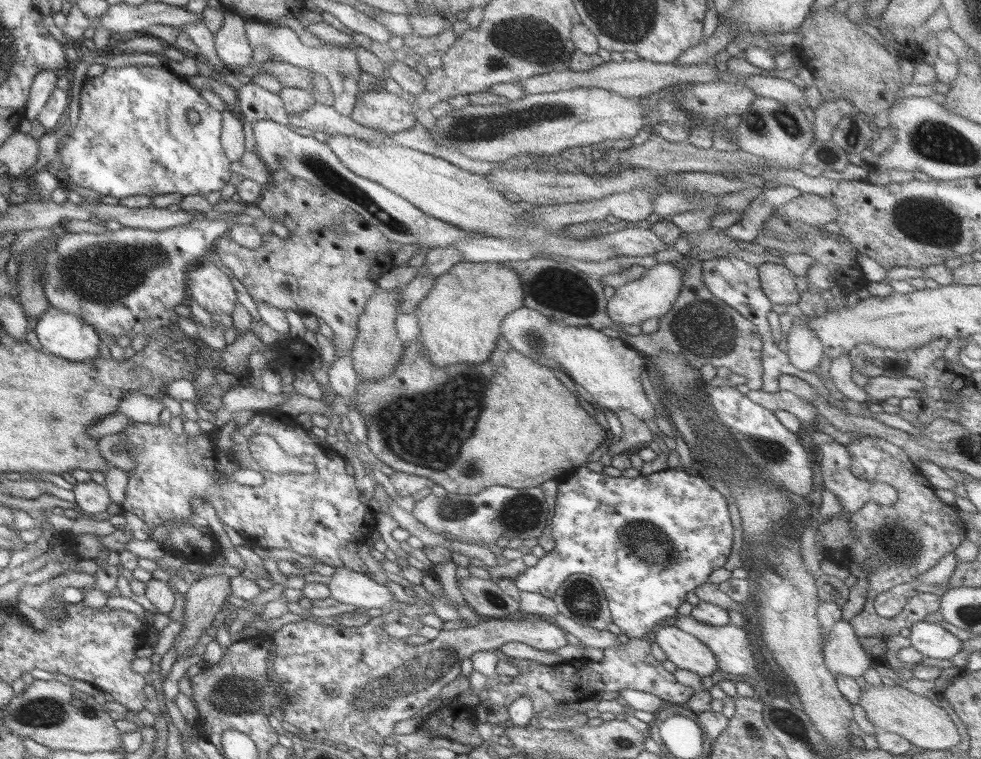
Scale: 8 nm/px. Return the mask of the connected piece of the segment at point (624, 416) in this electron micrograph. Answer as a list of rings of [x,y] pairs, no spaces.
[[[616,412],[616,416],[623,428],[621,437],[613,439],[613,443],[609,446],[608,451],[614,455],[638,450],[648,445],[651,440],[657,439],[656,433],[650,429],[647,423],[638,420],[634,414],[630,412]]]

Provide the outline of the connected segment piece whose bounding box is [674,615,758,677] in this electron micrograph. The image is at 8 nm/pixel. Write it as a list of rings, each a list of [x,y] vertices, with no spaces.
[[[681,616],[674,622],[676,628],[700,640],[716,657],[720,673],[734,676],[756,676],[758,665],[752,655],[752,646],[744,628],[729,623],[708,626],[696,622],[691,616]]]

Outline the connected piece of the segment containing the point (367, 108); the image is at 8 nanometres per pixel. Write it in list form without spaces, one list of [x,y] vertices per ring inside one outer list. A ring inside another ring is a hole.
[[[385,89],[360,95],[349,117],[380,134],[398,134],[413,128],[417,122],[409,100]]]

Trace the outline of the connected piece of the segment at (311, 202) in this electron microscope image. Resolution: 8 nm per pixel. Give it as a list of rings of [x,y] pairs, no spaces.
[[[283,171],[273,172],[271,179],[272,185],[265,187],[256,205],[269,218],[284,222],[284,226],[290,231],[290,237],[282,239],[273,233],[264,234],[262,246],[250,250],[236,244],[230,235],[226,234],[217,240],[212,253],[220,256],[222,265],[246,287],[248,294],[257,304],[263,302],[283,311],[310,312],[322,318],[332,328],[331,342],[336,349],[336,358],[341,352],[349,352],[353,347],[357,337],[358,319],[367,300],[376,292],[379,287],[378,280],[382,275],[394,268],[393,252],[390,251],[391,240],[373,224],[361,219],[354,210],[334,202],[312,183]]]

